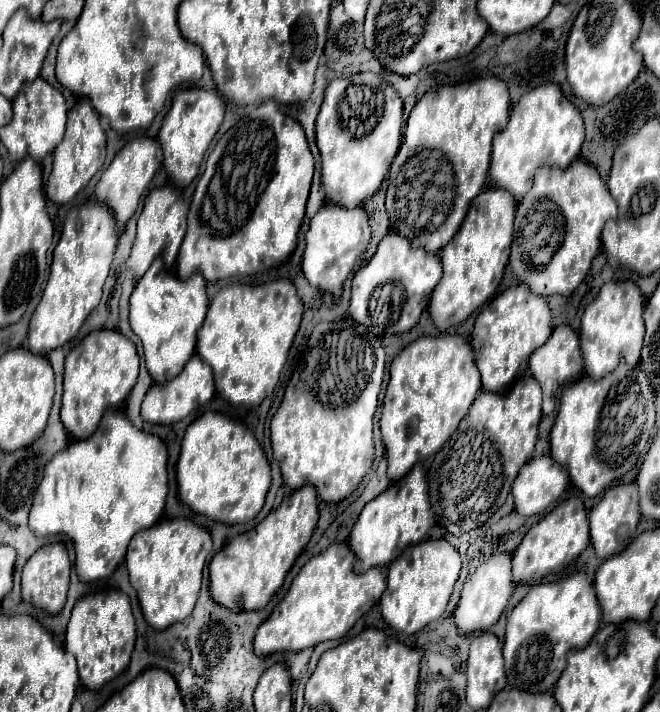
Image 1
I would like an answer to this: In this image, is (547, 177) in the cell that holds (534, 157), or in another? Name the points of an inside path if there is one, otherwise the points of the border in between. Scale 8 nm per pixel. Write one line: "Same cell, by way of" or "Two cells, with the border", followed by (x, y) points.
Two cells, with the border (518, 201), (521, 201), (521, 198), (531, 190), (534, 175), (541, 166), (565, 169), (579, 158)

